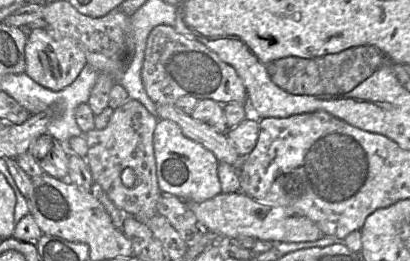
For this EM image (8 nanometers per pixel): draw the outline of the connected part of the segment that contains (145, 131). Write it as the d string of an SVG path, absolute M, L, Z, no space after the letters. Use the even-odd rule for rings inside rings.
M128 99L126 103L113 111L109 123L104 129L93 129L84 136L87 141L87 154L85 160L91 172L95 184L105 192L114 205L129 217L134 217L142 223L158 214L157 203L162 194L157 181L156 162L153 146L153 134L158 122L158 117L152 115L142 103ZM131 168L135 172L136 181L133 187L126 187L121 181L121 173L124 169Z

